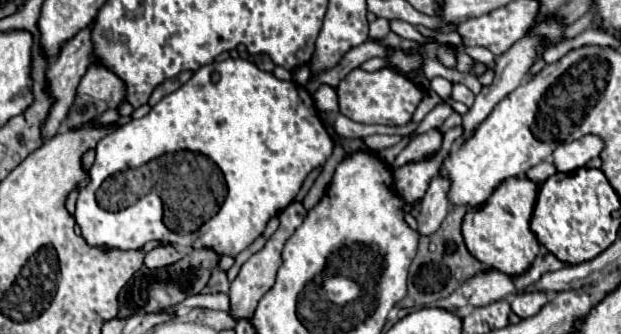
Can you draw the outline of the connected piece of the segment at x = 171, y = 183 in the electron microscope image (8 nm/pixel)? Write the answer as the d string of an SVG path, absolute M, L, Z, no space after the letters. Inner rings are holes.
M227 59L223 63L213 63L195 71L183 87L161 99L145 117L129 121L97 143L97 157L89 171L91 181L79 191L77 197L75 221L81 227L81 237L91 247L129 251L143 247L147 241L167 241L171 245L195 249L207 247L221 257L237 257L263 233L267 221L273 215L281 213L295 199L305 177L327 161L333 147L333 139L317 117L315 101L305 87L295 81L279 81L273 73L265 73L245 59ZM211 69L219 71L221 75L217 83L211 83ZM147 159L153 161L149 161L143 171L149 169L147 185L153 185L153 191L157 195L149 193L141 197L133 207L117 213L99 209L95 201L95 191L99 185L121 169L145 165Z

